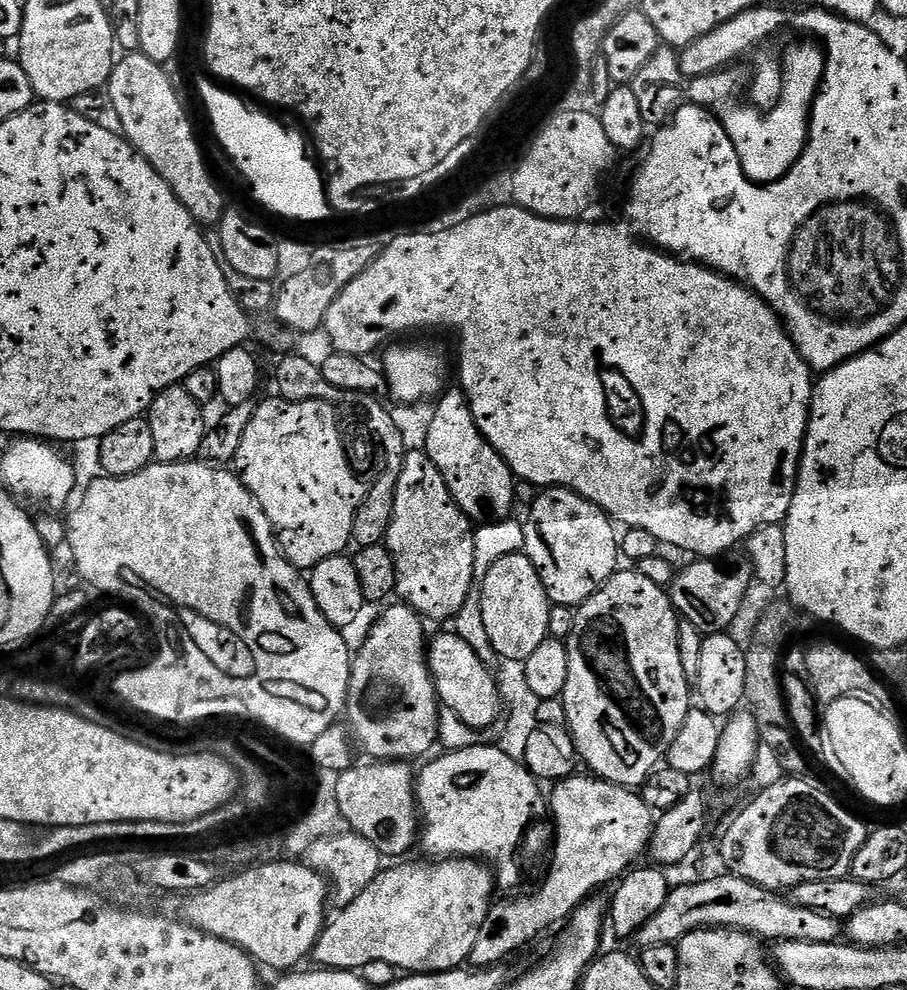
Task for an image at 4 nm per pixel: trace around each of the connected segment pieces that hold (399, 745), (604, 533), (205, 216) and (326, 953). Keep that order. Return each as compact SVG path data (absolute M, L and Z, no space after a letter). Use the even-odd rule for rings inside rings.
M396 602L376 620L368 632L360 653L352 661L352 677L348 683L346 720L352 723L351 731L360 735L364 752L376 762L412 762L415 756L427 757L432 747L437 747L442 705L436 690L435 679L426 663L426 636L419 612L406 603Z
M569 488L543 489L531 502L530 509L532 524L552 559L552 564L540 568L548 599L556 606L583 605L621 567L622 553L617 525L597 504L590 503Z
M128 54L115 65L106 91L114 106L118 106L118 118L122 118L122 132L129 144L141 152L158 170L160 177L172 187L176 197L201 226L219 225L224 219L220 206L225 193L208 173L204 152L196 141L196 132L188 121L188 112L176 93L170 77L161 65L143 54Z
M453 857L453 858L444 858L441 860L421 860L422 862L418 864L404 864L408 862L402 862L399 864L402 864L400 866L396 866L390 870L385 869L384 871L381 871L381 874L378 876L378 878L374 878L372 882L370 882L370 885L352 902L350 905L345 905L341 910L340 914L337 916L336 920L332 923L332 921L325 927L324 931L320 933L320 937L317 940L317 944L315 947L312 948L312 951L310 953L310 958L312 962L316 962L319 967L322 967L323 969L330 969L335 971L361 971L364 969L365 966L369 965L371 962L388 962L390 965L394 965L397 969L397 971L406 973L406 974L423 974L426 972L444 972L444 971L452 971L454 968L461 967L465 962L464 960L473 952L479 938L480 934L486 925L489 923L488 920L488 911L492 908L492 891L497 891L498 888L498 881L494 875L493 869L489 867L487 863L478 861L474 858L469 857Z

